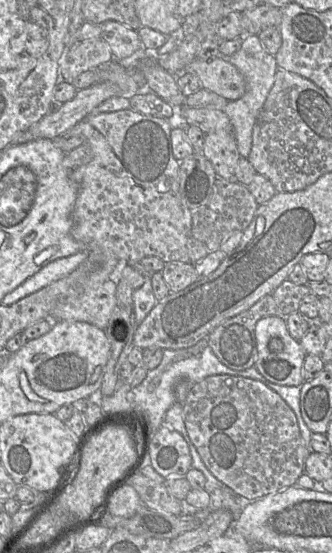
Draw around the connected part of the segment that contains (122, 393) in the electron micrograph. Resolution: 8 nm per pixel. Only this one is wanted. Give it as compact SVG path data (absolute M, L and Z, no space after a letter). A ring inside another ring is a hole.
M207 338L200 340L195 345L178 350L163 350L163 359L161 363L152 370L148 370L146 378L143 382L131 387L127 383L121 381L119 375L118 388L111 396L103 396L100 389L93 392L88 399L90 402L101 407L103 414L115 411L132 410L140 413L147 421L151 434L154 434L161 426L163 426L165 414L168 409L176 402L175 385L181 379L188 380L191 383L198 383L208 376L214 375L231 375L253 380L268 381L253 366L246 370L233 370L222 364L209 346Z

